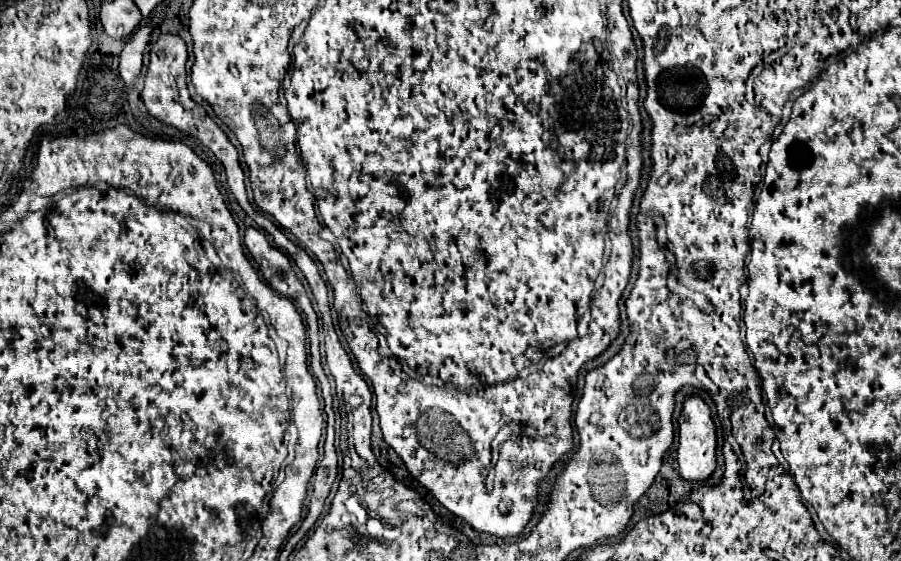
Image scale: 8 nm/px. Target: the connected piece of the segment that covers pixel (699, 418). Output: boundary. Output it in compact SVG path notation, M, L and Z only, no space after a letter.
M688 397L684 401L680 423L680 445L678 445L678 467L680 477L686 481L706 481L716 469L716 425L710 415L710 407L700 397Z

